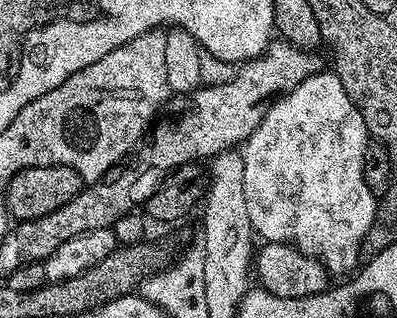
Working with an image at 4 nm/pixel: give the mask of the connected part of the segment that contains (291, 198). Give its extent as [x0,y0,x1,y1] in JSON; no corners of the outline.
[241,70,380,277]

